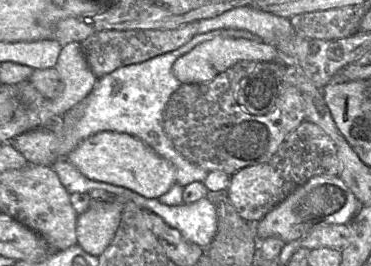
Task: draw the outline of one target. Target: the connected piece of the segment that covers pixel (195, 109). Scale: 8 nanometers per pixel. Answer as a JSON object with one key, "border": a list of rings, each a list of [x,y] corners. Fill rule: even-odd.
{"border":[[[240,61],[229,67],[224,72],[217,75],[212,81],[202,83],[202,84],[182,84],[169,98],[168,102],[163,111],[163,128],[166,135],[169,137],[173,143],[175,149],[189,162],[203,168],[208,172],[212,171],[222,171],[228,175],[233,175],[237,171],[256,164],[260,164],[268,161],[279,149],[286,137],[295,130],[303,121],[305,121],[305,105],[303,98],[297,88],[289,83],[288,87],[283,91],[283,93],[278,97],[274,108],[267,114],[264,115],[250,115],[237,103],[235,95],[237,85],[242,78],[252,73],[257,67],[258,62],[250,61]]]}

